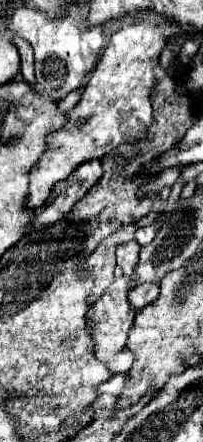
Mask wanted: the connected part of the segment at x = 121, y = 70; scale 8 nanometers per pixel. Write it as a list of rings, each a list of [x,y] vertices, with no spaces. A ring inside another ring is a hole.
[[[147,22],[123,26],[111,36],[97,68],[89,76],[81,100],[73,110],[69,110],[71,120],[61,130],[49,136],[47,148],[29,172],[29,194],[25,204],[27,208],[35,210],[43,206],[53,186],[65,180],[77,166],[89,160],[103,158],[123,142],[135,142],[147,136],[147,130],[153,124],[153,68],[159,64],[157,58],[163,48],[165,40],[159,36],[159,30]]]

